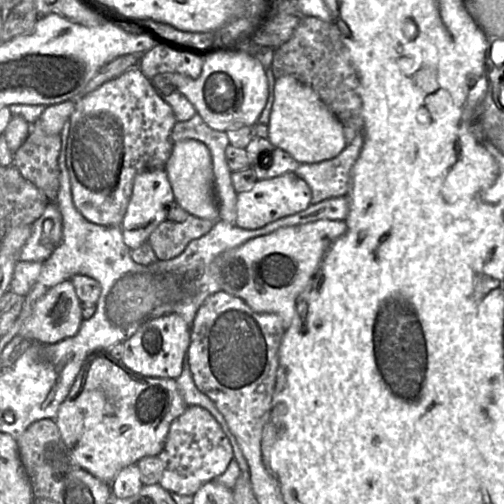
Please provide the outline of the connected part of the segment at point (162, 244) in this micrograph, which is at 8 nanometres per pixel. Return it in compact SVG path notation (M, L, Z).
M189 215L183 222L163 221L150 235L148 242L158 260L179 256L187 245L207 234L214 221Z

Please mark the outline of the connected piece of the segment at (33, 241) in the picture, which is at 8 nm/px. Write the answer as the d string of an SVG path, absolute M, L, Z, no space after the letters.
M48 202L43 214L31 225L31 236L20 251L20 259L43 263L62 241L62 216L55 203Z

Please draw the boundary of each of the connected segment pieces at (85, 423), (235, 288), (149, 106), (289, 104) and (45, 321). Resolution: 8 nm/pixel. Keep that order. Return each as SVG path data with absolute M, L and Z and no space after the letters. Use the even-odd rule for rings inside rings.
M97 351L85 359L54 421L67 447L70 460L111 486L121 469L136 464L145 456L157 456L162 451L170 424L186 408L176 380L143 377L129 370L108 351Z
M329 219L280 228L223 252L212 262L211 272L222 291L242 299L257 313L279 315L286 330L297 308L303 310L300 318L306 313L307 304L301 300L306 300L308 285L318 274L331 244L346 231L345 220Z
M137 66L78 99L68 122L66 167L74 206L91 223L121 227L132 195L134 178L143 172L165 169L172 154L174 143L171 132L177 120L171 106L160 97Z
M292 75L275 81L268 139L300 163L315 163L336 157L346 146L343 125L315 90Z
M65 280L50 288L35 302L31 315L24 322L18 334L30 341L56 344L75 336L80 329L82 321L81 302L76 295L73 284L70 280Z

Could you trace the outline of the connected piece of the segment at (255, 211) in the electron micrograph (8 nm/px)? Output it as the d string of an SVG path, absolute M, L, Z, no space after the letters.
M296 172L258 180L250 190L237 195L236 226L251 230L261 228L280 218L305 210L311 205L311 198L310 186Z

